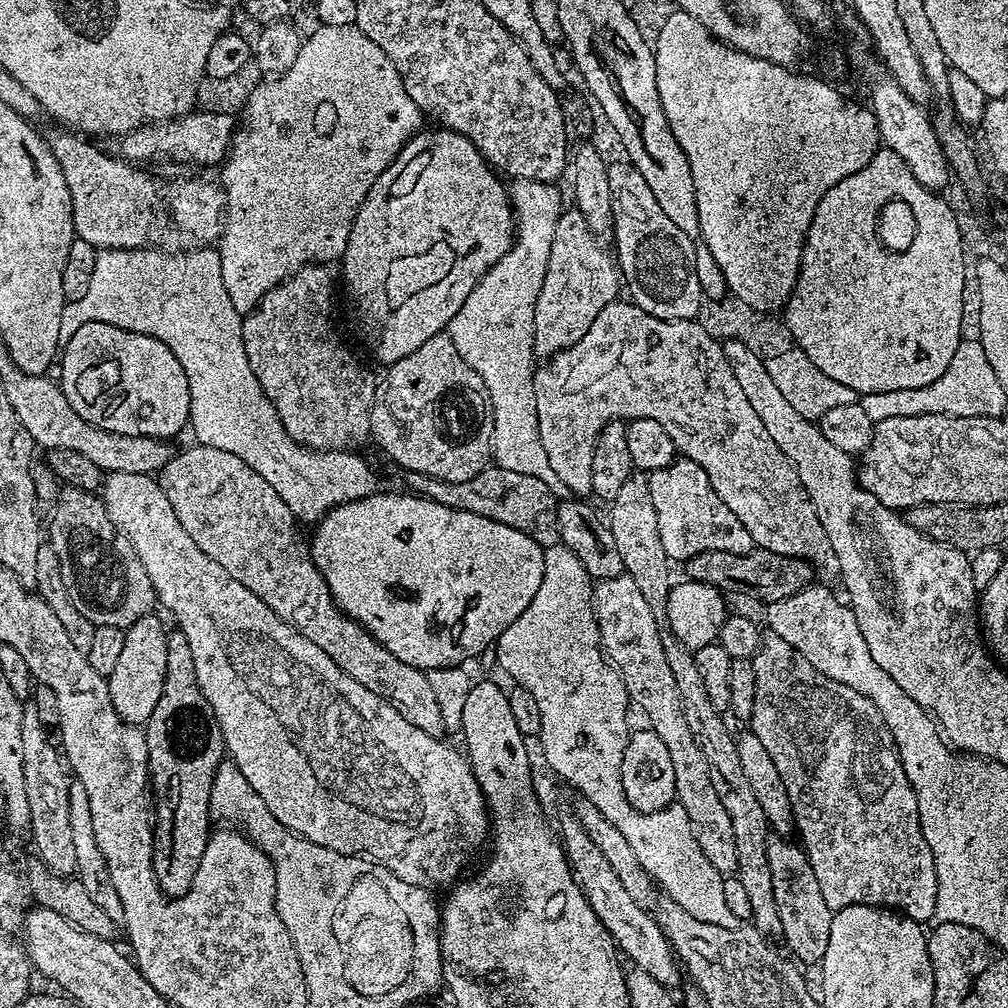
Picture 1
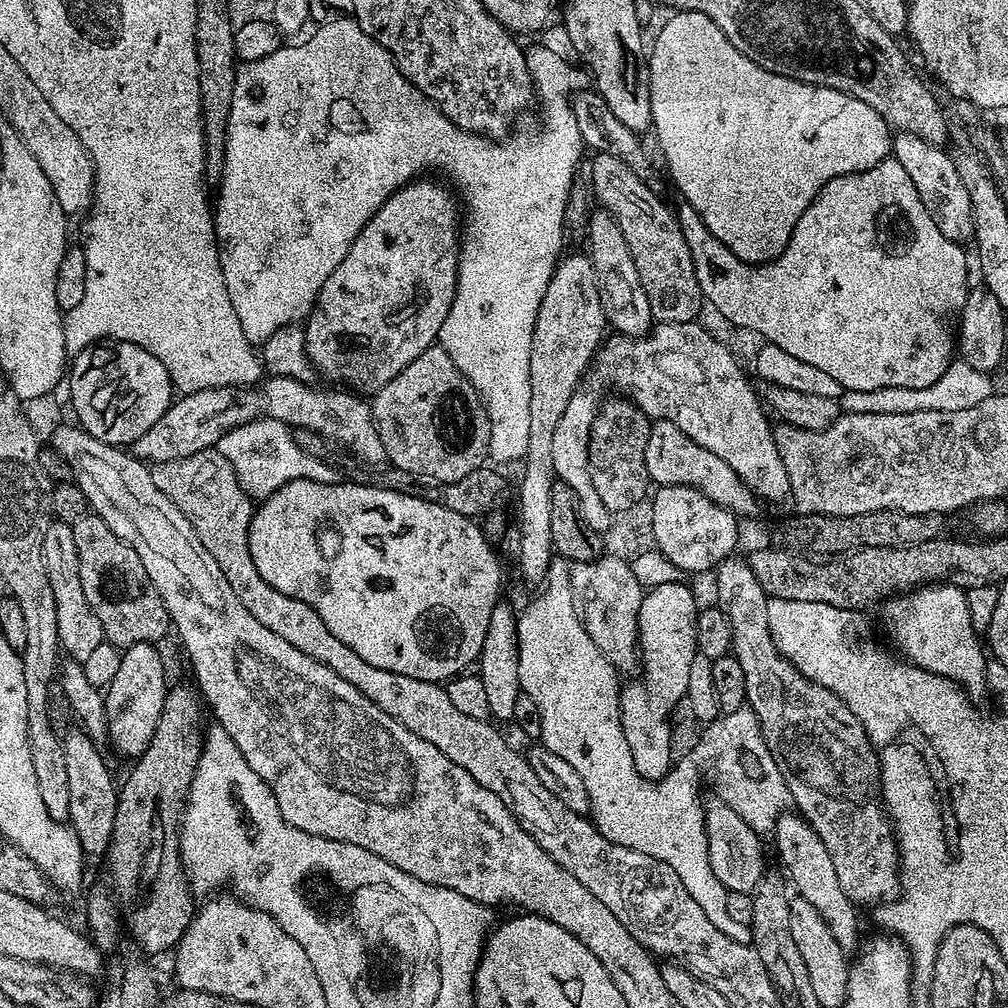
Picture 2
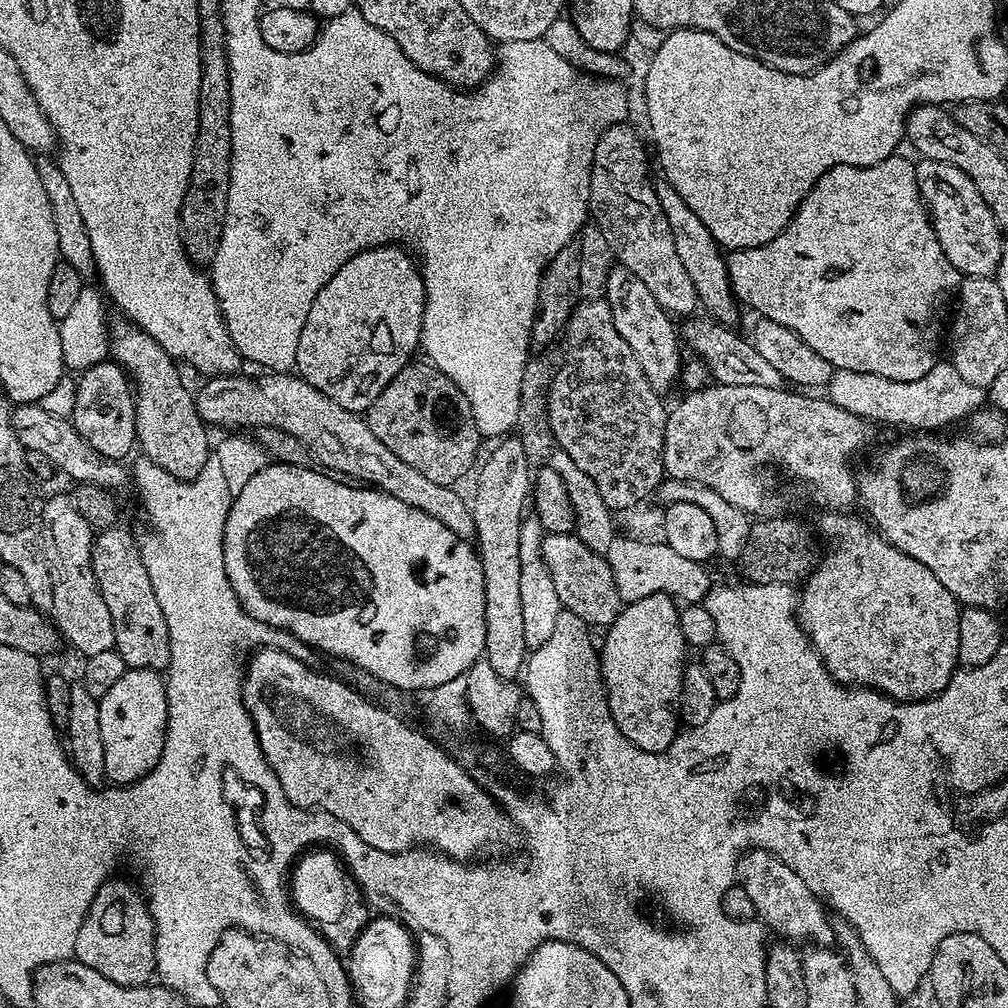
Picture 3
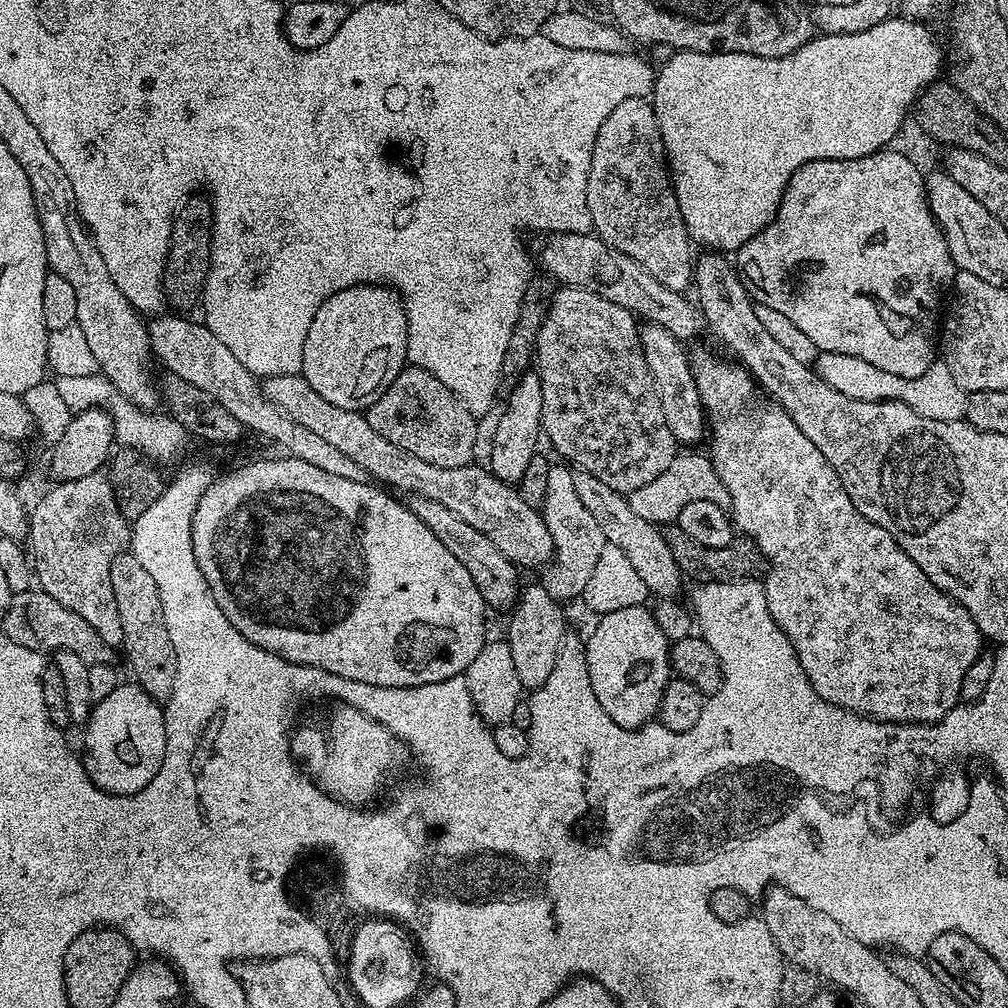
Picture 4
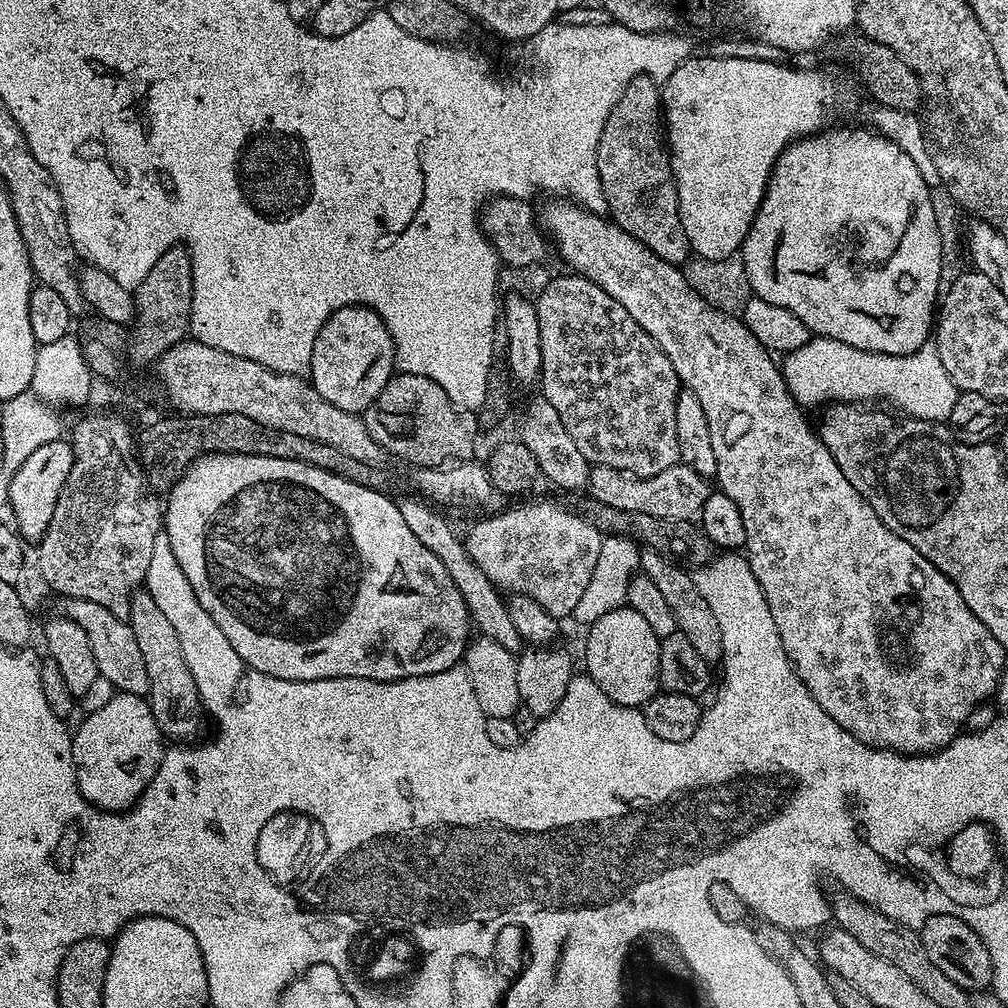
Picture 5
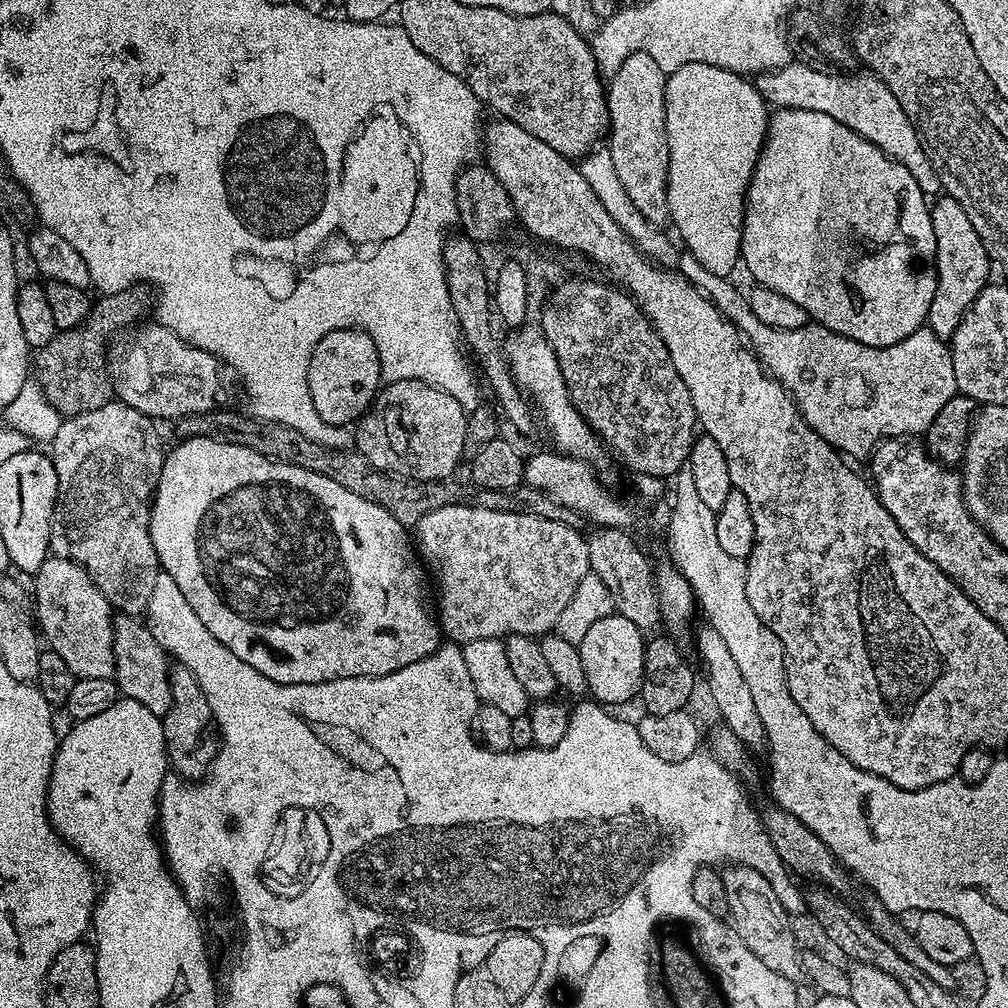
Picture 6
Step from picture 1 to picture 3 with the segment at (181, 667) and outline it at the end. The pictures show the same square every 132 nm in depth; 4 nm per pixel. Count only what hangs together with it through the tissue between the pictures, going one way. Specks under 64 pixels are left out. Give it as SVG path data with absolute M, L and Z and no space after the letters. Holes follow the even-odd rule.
M109 878L94 894L94 902L90 902L90 910L76 935L74 956L90 970L98 970L102 978L110 978L118 986L137 988L153 983L156 976L156 923L141 889L128 880L116 879Z

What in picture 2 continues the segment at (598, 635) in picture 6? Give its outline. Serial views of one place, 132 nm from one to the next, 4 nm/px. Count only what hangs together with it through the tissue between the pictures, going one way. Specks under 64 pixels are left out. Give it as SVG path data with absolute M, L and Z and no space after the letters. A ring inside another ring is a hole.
M675 580L674 582L666 582L662 586L654 586L645 591L642 598L642 606L638 610L638 643L640 645L640 664L642 672L644 668L644 684L628 684L625 683L620 689L620 732L626 738L626 746L630 746L630 758L634 758L634 766L638 770L638 774L647 780L663 780L665 774L670 771L674 763L674 755L672 756L672 711L676 708L676 703L683 701L688 695L686 685L690 678L690 666L694 663L697 656L696 651L696 614L698 611L698 603L696 604L696 596L690 589L684 585L684 582Z

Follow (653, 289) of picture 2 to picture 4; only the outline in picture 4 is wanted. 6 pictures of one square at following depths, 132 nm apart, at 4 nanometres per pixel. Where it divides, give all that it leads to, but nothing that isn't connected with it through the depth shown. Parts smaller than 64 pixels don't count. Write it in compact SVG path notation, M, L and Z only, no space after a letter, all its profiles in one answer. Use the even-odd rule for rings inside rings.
M642 96L626 98L626 102L614 106L614 110L610 110L606 117L606 122L602 122L602 130L598 130L598 138L594 142L594 154L590 158L586 202L590 206L595 235L610 247L634 258L643 269L658 278L663 286L681 293L687 293L693 287L694 241L684 224L682 210L678 210L678 198L672 189L662 134L651 99Z

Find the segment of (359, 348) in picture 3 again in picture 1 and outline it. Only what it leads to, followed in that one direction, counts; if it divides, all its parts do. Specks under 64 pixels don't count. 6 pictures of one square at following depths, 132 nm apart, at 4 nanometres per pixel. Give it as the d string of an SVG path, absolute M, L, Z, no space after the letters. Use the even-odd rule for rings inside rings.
M436 126L433 129L433 132L421 130L410 137L404 143L401 152L394 158L394 162L390 162L390 166L386 166L386 170L382 170L382 174L378 174L378 178L370 186L362 206L358 206L358 214L354 218L354 226L350 226L350 238L346 242L346 250L342 257L344 284L348 287L353 302L356 303L357 314L360 315L360 332L364 335L364 340L368 343L373 358L381 366L398 362L402 358L406 358L406 354L414 354L414 350L418 350L418 346L422 346L422 342L441 335L454 318L454 314L458 314L458 310L462 310L462 302L466 302L466 298L470 298L470 290L474 290L476 283L512 249L514 213L509 191L506 189L506 184L503 184L505 181L484 159L483 154L474 146L474 142L470 142L462 134L451 132L448 128Z

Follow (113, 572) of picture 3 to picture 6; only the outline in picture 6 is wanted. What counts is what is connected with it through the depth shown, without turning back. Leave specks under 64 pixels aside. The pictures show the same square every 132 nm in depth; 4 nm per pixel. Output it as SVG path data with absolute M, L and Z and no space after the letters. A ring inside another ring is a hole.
M172 666L168 669L172 705L162 717L164 726L164 745L168 751L168 763L179 775L185 778L200 778L211 769L214 759L214 748L204 741L204 731L213 723L212 711L198 686L198 678L190 674L188 668Z

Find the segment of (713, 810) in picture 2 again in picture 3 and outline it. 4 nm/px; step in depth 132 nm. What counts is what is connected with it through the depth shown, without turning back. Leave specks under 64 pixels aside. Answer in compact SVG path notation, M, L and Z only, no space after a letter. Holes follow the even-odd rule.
M761 848L745 852L736 863L736 880L738 886L746 890L750 902L754 902L760 923L769 933L777 932L781 941L813 940L810 942L816 946L828 946L835 941L833 921L828 920L829 913L821 897L813 894L810 886L806 886L806 882L802 882L802 878L798 878L798 874L774 853Z

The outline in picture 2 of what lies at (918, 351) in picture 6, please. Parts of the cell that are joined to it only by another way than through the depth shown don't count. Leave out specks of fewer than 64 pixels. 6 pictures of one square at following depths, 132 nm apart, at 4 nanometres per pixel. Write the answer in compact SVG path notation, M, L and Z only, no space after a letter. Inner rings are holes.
M956 358L946 370L946 374L942 374L942 378L938 378L938 382L934 382L934 386L926 386L925 388L890 386L882 390L847 390L839 397L839 401L844 412L853 412L854 414L910 414L922 410L967 410L970 406L978 406L978 402L993 395L992 379L993 377L989 373L976 370L965 360Z

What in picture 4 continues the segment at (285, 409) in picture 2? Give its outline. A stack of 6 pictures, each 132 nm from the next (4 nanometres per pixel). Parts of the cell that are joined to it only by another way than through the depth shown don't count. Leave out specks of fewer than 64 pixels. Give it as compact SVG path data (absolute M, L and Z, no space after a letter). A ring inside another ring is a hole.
M408 496L406 503L410 511L422 518L422 522L430 526L430 530L434 530L434 538L438 538L438 542L442 542L442 546L446 546L446 550L450 550L450 554L454 554L454 558L458 558L462 566L466 566L470 578L474 578L474 586L478 586L478 594L482 594L489 609L497 608L500 612L506 611L505 613L515 609L518 589L522 584L522 580L516 577L518 569L509 562L506 554L502 554L502 550L498 550L498 546L494 546L494 542L490 542L490 538L486 538L486 534L482 534L482 530L474 530L470 522L458 518L458 514L453 514L449 508L442 506L442 502L434 502L421 496Z

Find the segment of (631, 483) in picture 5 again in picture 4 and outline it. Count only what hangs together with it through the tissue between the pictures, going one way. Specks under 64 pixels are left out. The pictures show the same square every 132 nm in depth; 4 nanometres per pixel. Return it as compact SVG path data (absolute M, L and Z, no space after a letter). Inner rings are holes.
M696 450L689 452L692 452L689 456L676 455L670 467L662 474L658 474L654 482L646 482L646 486L638 486L638 490L634 490L628 496L630 506L634 506L635 512L641 518L646 518L646 522L657 526L671 525L678 518L682 506L699 500L714 502L726 510L731 509L732 499L726 486L722 486L722 478L718 478L711 459L707 455L699 456Z

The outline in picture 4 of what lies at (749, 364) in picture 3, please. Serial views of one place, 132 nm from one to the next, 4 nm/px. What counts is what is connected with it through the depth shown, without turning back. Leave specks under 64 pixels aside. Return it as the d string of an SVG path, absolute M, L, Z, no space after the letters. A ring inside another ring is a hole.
M560 232L549 237L550 242L538 256L545 275L567 287L589 288L604 296L607 301L629 309L647 323L654 323L670 330L681 342L689 342L706 332L704 313L685 293L663 286L634 258L610 247L599 236L583 232Z

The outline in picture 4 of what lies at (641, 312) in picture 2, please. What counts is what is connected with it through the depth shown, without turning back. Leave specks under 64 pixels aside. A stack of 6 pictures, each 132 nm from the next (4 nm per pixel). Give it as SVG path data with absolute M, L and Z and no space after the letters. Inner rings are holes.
M645 323L641 327L640 341L646 366L650 366L652 381L656 384L658 398L662 402L662 414L666 414L666 426L670 426L670 434L674 434L677 445L696 446L706 436L706 413L694 382L689 353L684 353L685 345L670 330L654 323Z

